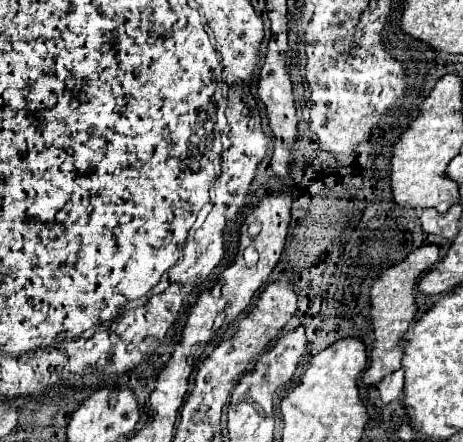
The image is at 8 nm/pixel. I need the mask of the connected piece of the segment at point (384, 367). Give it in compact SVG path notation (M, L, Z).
M422 245L414 249L402 263L386 269L386 273L374 283L372 293L370 293L370 303L372 303L372 323L374 323L374 349L370 353L370 365L362 375L362 381L366 385L376 385L380 383L386 375L394 373L396 369L402 367L402 337L406 335L406 329L414 325L414 317L418 313L416 305L416 291L418 291L418 281L422 273L426 273L436 261L440 259L440 245Z

